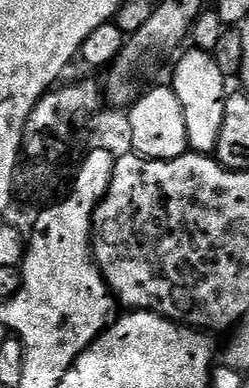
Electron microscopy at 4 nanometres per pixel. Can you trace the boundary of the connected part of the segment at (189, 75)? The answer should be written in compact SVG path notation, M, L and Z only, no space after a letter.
M189 49L189 52L177 63L173 71L171 86L179 97L179 105L183 105L183 117L187 121L187 137L189 151L198 155L213 155L219 141L219 131L223 129L225 113L225 91L227 77L220 71L214 56L208 51Z

